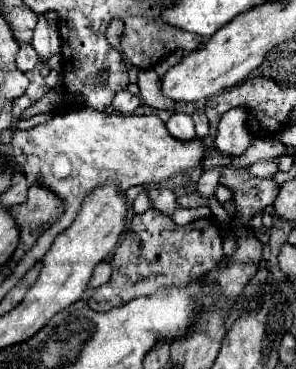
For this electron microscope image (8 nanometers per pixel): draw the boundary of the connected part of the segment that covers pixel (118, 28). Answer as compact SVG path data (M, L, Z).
M113 19L107 27L107 41L119 49L119 39L121 39L121 33L123 33L123 21L121 19Z

